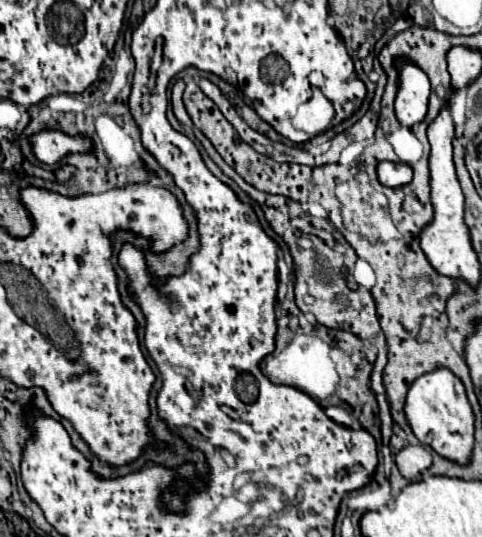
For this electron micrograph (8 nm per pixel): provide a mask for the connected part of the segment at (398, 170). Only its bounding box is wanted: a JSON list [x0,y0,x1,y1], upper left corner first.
[377,162,413,188]

